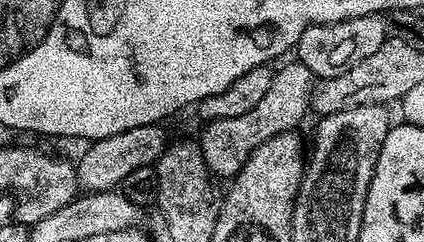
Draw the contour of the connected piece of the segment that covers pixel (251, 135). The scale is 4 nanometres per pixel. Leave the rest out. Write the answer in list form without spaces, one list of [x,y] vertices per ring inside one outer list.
[[[291,62],[273,73],[268,94],[246,114],[227,120],[212,121],[205,125],[200,139],[200,147],[206,165],[215,177],[233,177],[248,162],[248,158],[264,142],[276,138],[278,134],[293,132],[298,123],[311,111],[310,96],[314,93],[316,78],[308,66]]]

